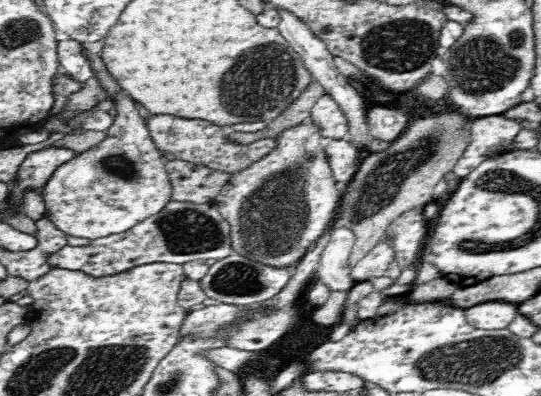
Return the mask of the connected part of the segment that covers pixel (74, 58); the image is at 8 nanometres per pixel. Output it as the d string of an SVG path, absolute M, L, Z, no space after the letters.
M74 39L57 42L58 60L65 74L82 83L95 76L83 48L82 43Z

